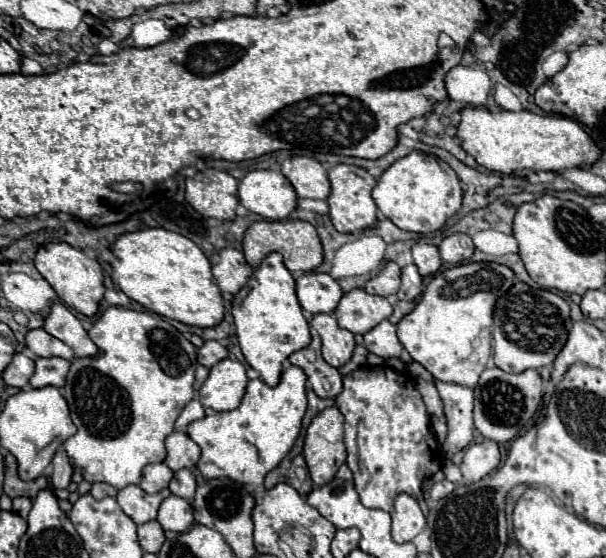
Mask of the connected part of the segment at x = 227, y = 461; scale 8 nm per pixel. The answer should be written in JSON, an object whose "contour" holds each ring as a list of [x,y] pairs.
{"contour":[[[300,367],[282,371],[280,383],[268,387],[262,379],[248,381],[240,405],[232,411],[208,411],[204,419],[192,421],[186,435],[200,447],[202,455],[196,463],[202,477],[226,477],[240,485],[262,485],[270,473],[292,449],[306,411],[306,375]]]}

